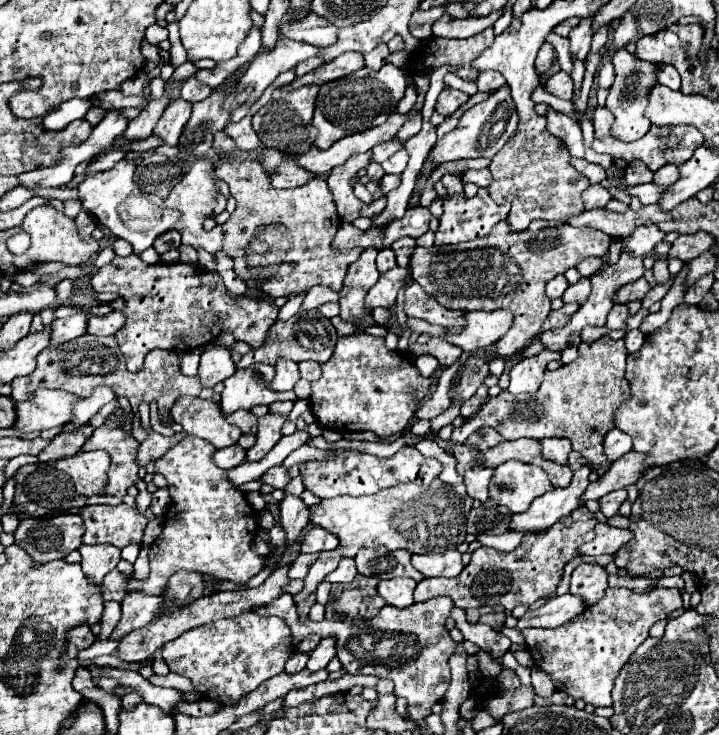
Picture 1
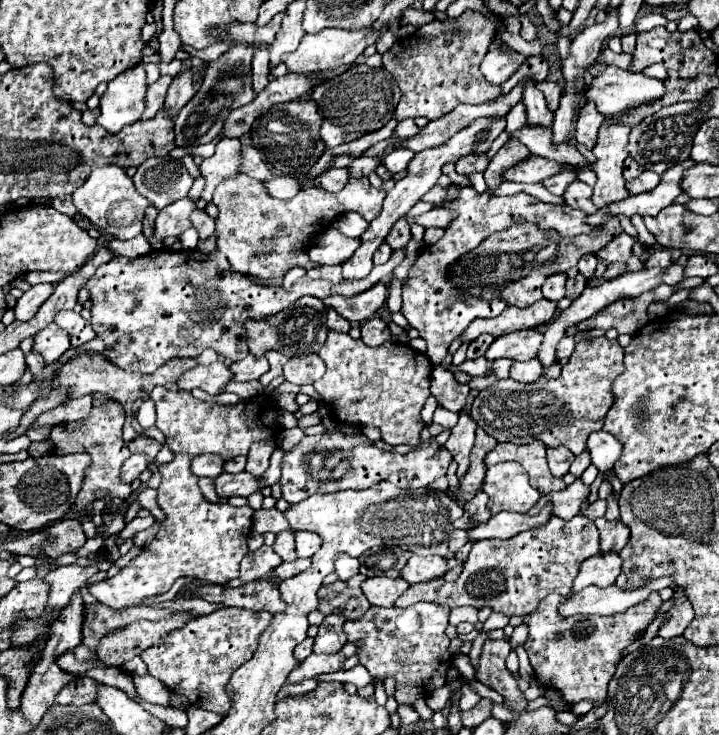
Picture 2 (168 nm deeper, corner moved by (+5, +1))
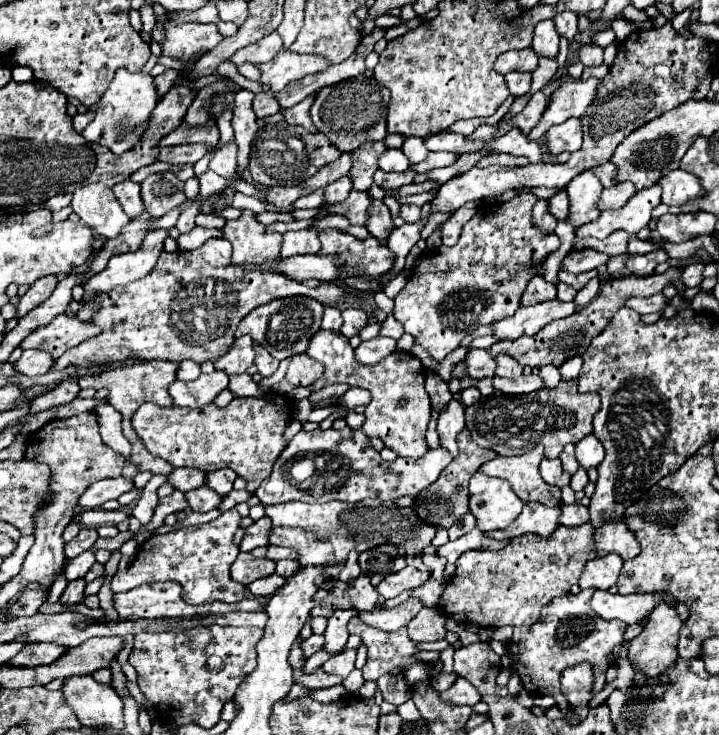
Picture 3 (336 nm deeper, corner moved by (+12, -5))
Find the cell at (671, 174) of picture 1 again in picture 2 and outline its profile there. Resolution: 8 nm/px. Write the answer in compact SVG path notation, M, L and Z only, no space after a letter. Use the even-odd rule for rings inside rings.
M647 170L647 172L641 172L635 180L631 180L631 182L627 182L627 192L631 192L631 194L641 194L641 192L649 192L649 190L653 190L657 184L659 184L659 174L655 174L655 172L651 172L651 170Z

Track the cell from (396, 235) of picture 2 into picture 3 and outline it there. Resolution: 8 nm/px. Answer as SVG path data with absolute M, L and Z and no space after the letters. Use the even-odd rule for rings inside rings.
M374 200L372 202L372 214L370 214L370 220L368 220L368 232L380 240L382 244L388 240L390 232L394 230L394 224L392 224L392 214L388 210L388 206L382 202L382 200Z

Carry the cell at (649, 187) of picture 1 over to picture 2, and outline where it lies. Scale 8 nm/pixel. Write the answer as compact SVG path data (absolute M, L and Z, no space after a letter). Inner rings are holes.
M607 122L599 128L599 140L593 148L595 164L593 172L597 174L597 182L593 186L593 204L597 208L605 208L611 202L619 202L627 198L625 180L623 180L623 160L627 158L631 128L623 122Z

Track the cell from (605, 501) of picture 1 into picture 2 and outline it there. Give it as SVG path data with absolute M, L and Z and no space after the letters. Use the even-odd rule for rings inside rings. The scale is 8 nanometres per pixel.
M595 500L595 502L591 502L583 514L585 514L587 518L591 518L591 520L597 520L597 518L605 516L605 500Z

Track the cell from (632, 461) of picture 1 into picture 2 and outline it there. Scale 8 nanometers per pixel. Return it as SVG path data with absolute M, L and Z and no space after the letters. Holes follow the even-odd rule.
M575 480L573 484L569 484L561 492L541 494L539 504L533 510L529 510L529 514L531 516L537 516L543 506L553 504L553 510L551 510L553 516L557 516L561 520L571 520L581 510L581 504L585 502L587 494L589 494L589 486L585 486L581 480Z

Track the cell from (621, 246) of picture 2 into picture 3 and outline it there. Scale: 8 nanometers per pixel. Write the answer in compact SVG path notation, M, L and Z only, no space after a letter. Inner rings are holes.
M580 250L580 252L574 252L574 254L570 254L568 258L564 258L562 268L580 274L580 272L588 272L588 270L594 270L594 268L606 264L608 258L610 258L610 256L604 254L604 252L596 252L596 250Z

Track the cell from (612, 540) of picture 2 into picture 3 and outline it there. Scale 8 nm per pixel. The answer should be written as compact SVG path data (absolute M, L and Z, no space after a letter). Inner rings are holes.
M606 522L604 526L596 528L594 544L596 544L598 556L616 552L622 560L630 560L640 552L640 546L638 546L634 534L626 528L624 522Z

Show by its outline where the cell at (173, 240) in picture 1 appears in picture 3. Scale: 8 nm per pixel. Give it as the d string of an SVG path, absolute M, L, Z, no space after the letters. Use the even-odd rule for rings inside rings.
M124 180L124 182L116 184L112 190L114 190L116 198L120 200L124 212L126 212L130 218L142 216L142 214L146 212L144 204L142 204L142 198L140 198L140 184L136 184L136 182L132 182L132 180Z

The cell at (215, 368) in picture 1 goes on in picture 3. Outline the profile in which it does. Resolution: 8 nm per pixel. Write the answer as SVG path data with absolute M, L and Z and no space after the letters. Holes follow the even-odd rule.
M224 372L214 374L200 374L196 380L190 382L172 382L168 392L176 406L200 408L210 404L224 388L228 388L228 376Z

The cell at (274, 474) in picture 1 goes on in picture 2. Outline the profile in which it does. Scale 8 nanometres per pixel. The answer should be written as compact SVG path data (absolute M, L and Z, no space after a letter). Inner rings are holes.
M239 472L239 474L219 474L215 480L215 492L219 498L229 498L229 496L249 496L253 492L257 492L259 482L255 476L247 474L247 472Z

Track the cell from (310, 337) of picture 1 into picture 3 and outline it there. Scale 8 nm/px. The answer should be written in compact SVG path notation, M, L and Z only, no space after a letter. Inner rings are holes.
M312 298L276 300L276 302L270 302L268 306L258 306L256 310L252 310L252 314L248 314L238 324L236 338L250 334L252 340L258 342L260 346L264 346L276 360L286 360L296 354L304 354L308 350L308 342L320 330L322 310L324 310L324 306L320 306L320 302L316 302Z

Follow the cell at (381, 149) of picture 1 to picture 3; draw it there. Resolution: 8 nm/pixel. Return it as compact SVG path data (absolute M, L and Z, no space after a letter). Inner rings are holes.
M342 176L338 178L336 182L332 182L328 188L326 188L326 196L324 196L324 202L342 202L344 196L348 196L348 192L352 190L352 178L350 176Z

